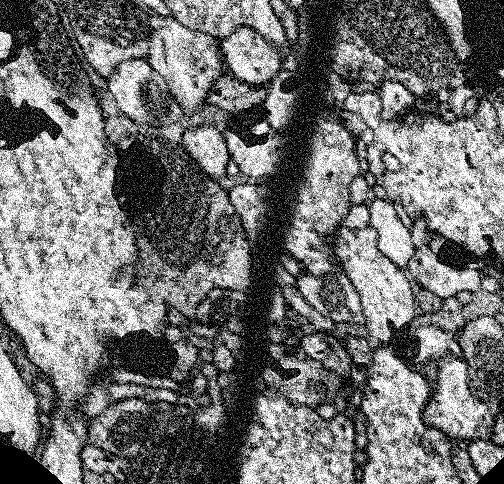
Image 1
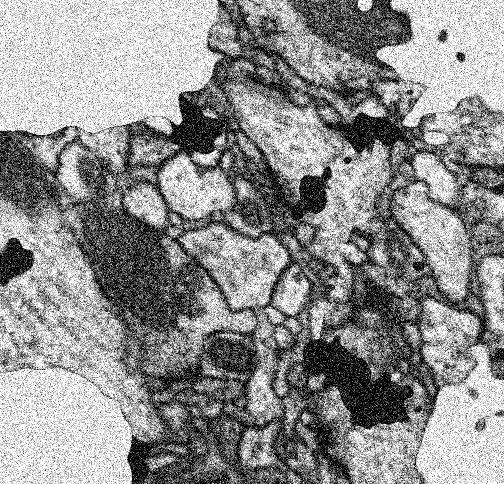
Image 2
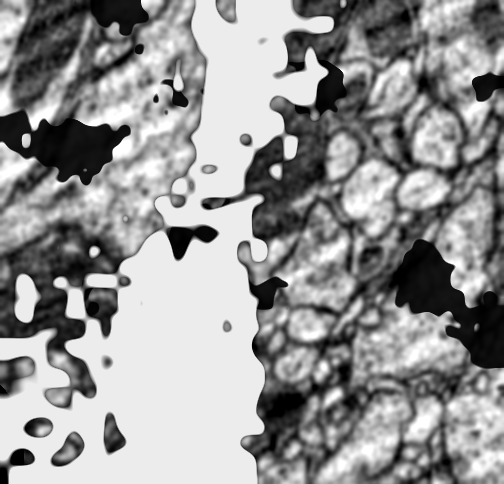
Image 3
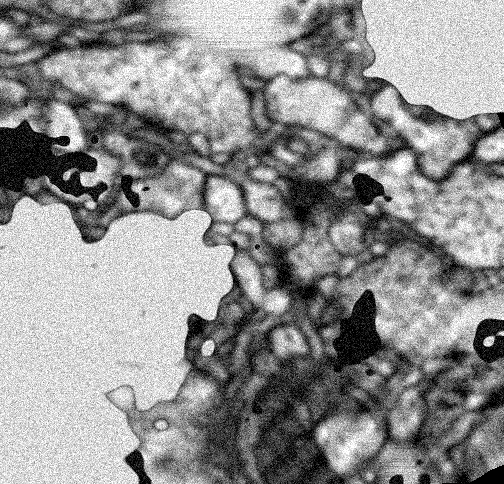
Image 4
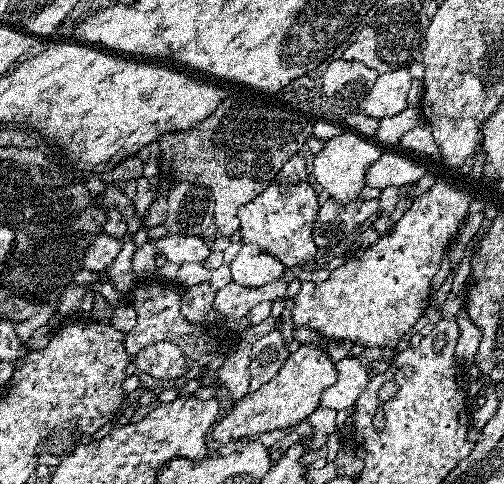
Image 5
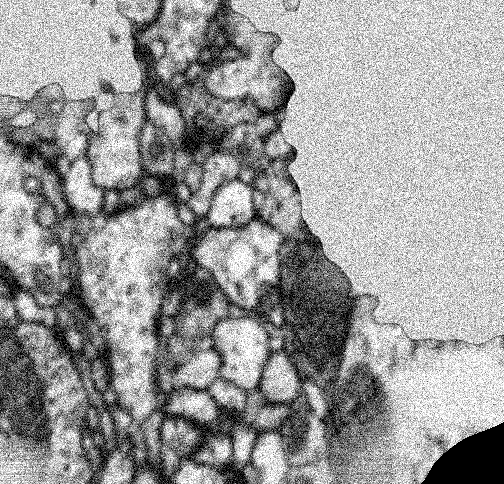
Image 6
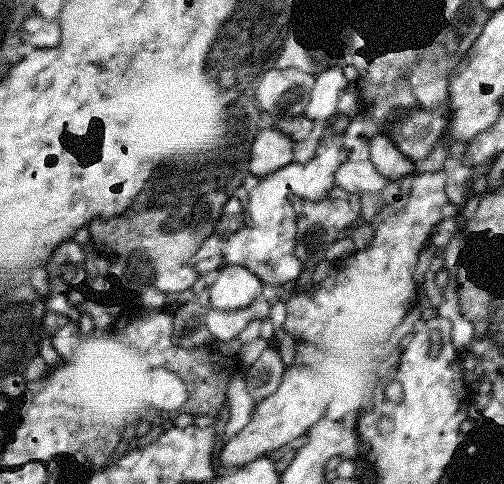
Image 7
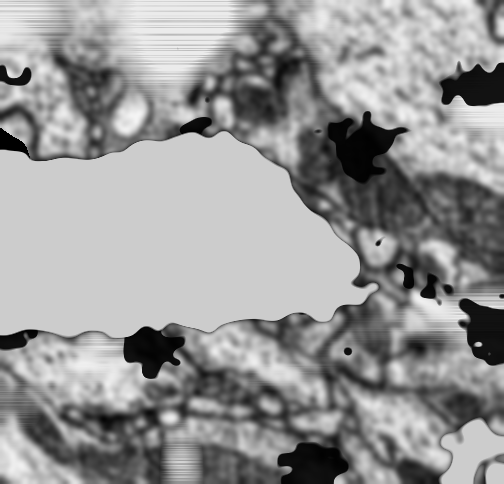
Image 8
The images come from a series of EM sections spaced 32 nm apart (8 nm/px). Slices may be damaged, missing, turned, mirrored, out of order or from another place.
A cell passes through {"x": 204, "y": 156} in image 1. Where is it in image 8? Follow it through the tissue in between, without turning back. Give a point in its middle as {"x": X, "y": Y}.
{"x": 378, "y": 250}

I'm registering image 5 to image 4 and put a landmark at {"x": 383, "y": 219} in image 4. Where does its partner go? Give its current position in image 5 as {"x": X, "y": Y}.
{"x": 155, "y": 400}

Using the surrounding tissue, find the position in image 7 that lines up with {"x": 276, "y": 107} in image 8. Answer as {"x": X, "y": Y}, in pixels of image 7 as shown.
{"x": 138, "y": 259}

